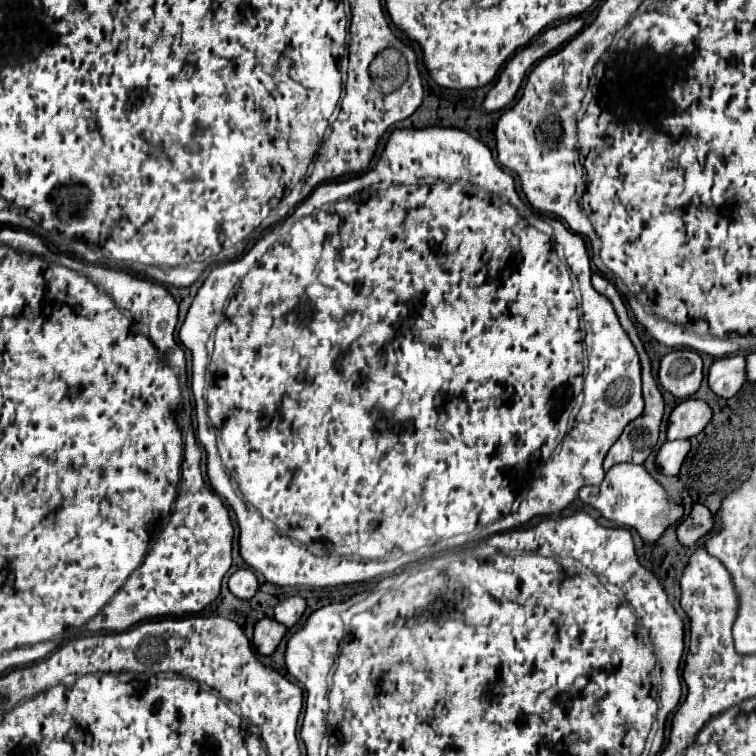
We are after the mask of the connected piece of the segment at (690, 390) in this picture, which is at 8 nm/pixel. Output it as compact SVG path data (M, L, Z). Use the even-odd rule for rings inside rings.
M673 351L661 359L659 383L671 395L687 399L701 387L703 381L703 361L695 351Z

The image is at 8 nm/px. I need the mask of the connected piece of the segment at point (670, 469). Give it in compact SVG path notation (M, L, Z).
M667 441L657 455L657 465L661 465L661 471L665 475L677 475L687 453L691 449L689 441Z

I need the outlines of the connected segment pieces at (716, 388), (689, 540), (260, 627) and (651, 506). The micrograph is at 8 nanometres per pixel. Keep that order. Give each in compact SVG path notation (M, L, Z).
M731 355L717 359L709 367L709 387L719 397L733 397L747 381L747 359L745 355Z
M693 505L689 517L679 523L677 537L679 537L681 545L691 547L711 531L713 531L713 515L711 515L711 511L707 507L703 507L703 505Z
M261 619L255 625L255 641L253 641L255 649L261 655L271 655L281 643L281 639L285 637L285 633L287 633L287 627L283 627L275 619Z
M621 463L619 467L613 467L601 487L581 487L579 499L591 507L595 507L605 519L615 521L619 519L617 525L633 527L639 531L641 539L645 545L653 545L659 541L659 537L667 531L669 525L675 525L683 519L683 505L675 503L667 491L661 487L661 483L651 477L651 473L643 465L633 465L633 463Z

